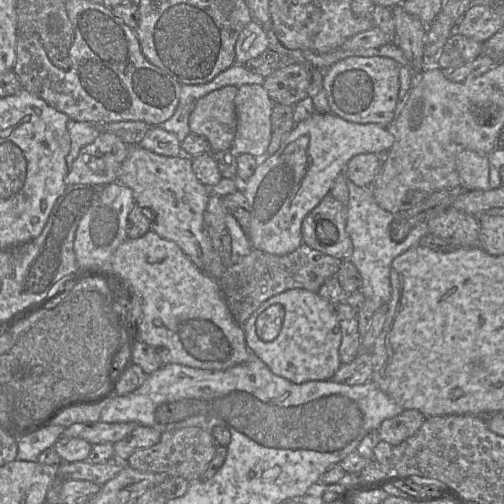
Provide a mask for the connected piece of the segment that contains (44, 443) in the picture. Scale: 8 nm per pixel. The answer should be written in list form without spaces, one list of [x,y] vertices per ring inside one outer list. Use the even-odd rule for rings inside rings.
[[[48,425],[36,431],[18,436],[16,460],[37,461],[38,456],[46,449],[53,447],[65,428],[60,425]]]

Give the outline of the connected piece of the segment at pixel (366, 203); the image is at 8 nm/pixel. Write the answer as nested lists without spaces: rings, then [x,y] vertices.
[[[346,178],[346,182],[349,190],[349,200],[346,206],[346,232],[349,235],[352,245],[353,245],[353,253],[350,257],[350,261],[359,271],[362,277],[362,285],[360,290],[363,295],[371,299],[375,304],[375,312],[387,305],[388,311],[388,303],[391,299],[392,288],[390,282],[390,270],[392,261],[404,253],[408,249],[419,245],[420,239],[430,233],[427,223],[421,223],[415,226],[407,235],[407,237],[402,242],[394,242],[390,237],[390,225],[394,219],[394,215],[384,209],[382,209],[374,200],[370,188],[361,188],[356,186],[353,182]]]

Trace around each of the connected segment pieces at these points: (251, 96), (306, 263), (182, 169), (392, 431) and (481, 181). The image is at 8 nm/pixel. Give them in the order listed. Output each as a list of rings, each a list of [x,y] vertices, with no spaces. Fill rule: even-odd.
[[[245,84],[235,96],[237,130],[230,148],[234,157],[248,153],[254,157],[266,154],[271,141],[273,102],[263,85]]]
[[[305,243],[283,256],[252,249],[240,262],[228,265],[218,283],[230,313],[242,325],[263,302],[276,294],[296,288],[318,292],[327,279],[337,274],[341,262]]]
[[[140,145],[129,146],[119,170],[118,182],[130,188],[134,200],[150,213],[151,230],[175,242],[201,271],[213,259],[213,246],[204,229],[204,213],[209,199],[208,187],[196,177],[191,157],[156,154]]]
[[[404,409],[398,415],[385,419],[377,429],[380,441],[396,446],[414,435],[426,416],[417,409]]]
[[[463,150],[456,157],[456,168],[463,190],[489,190],[489,157]]]

